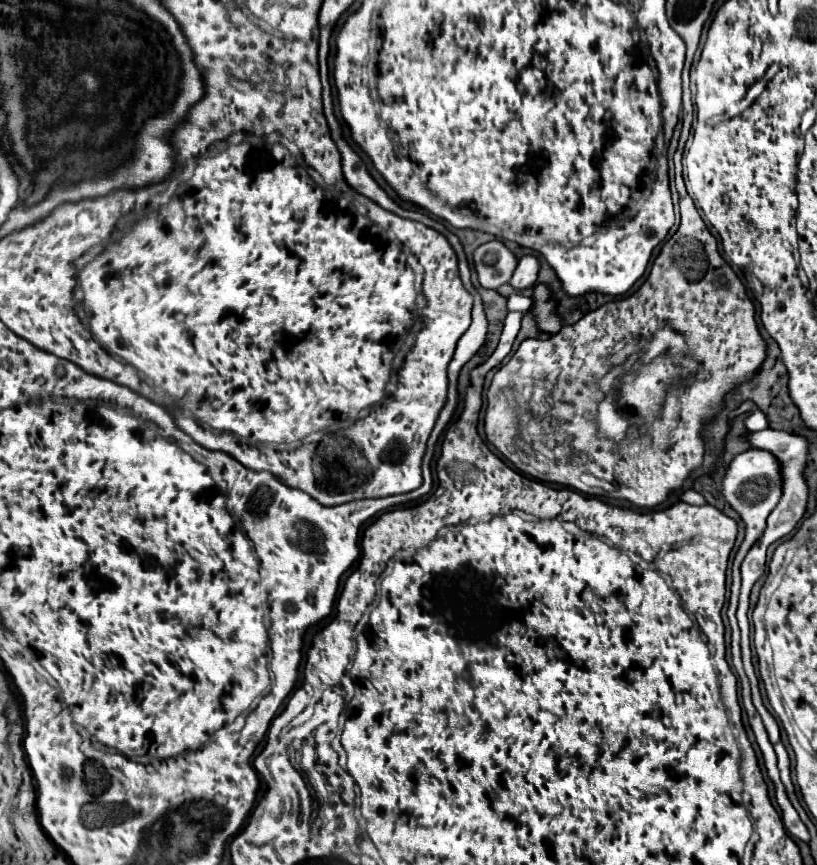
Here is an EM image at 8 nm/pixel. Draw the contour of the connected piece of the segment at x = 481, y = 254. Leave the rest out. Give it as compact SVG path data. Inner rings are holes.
M491 240L487 244L481 244L473 252L473 264L477 272L477 280L483 288L497 290L501 284L507 284L511 278L511 272L515 270L517 258L511 250L505 248L503 242Z

